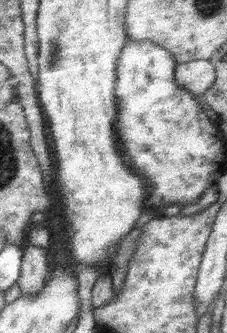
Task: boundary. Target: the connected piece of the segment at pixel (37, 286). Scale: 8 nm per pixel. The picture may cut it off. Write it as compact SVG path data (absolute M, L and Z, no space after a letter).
M26 241L22 249L23 257L17 285L21 288L22 294L35 295L40 292L49 277L45 248Z

